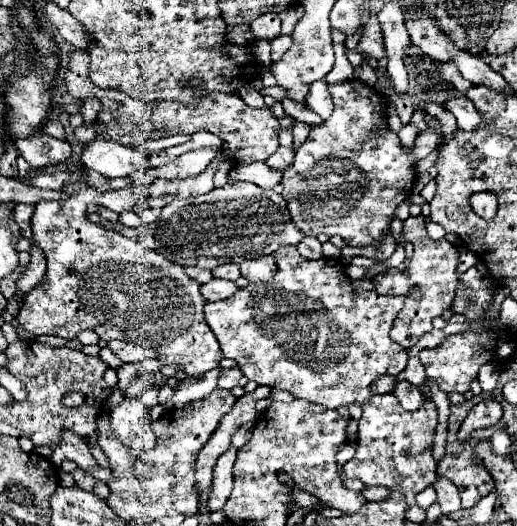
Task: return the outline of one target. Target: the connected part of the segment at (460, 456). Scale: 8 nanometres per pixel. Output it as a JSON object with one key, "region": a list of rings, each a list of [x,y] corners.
{"region":[[[452,412],[448,418],[448,438],[446,452],[438,460],[436,474],[452,480],[462,498],[462,508],[472,508],[482,496],[490,494],[494,488],[494,480],[488,474],[486,466],[474,458],[474,446],[458,446],[456,442],[456,424],[460,418]]]}

